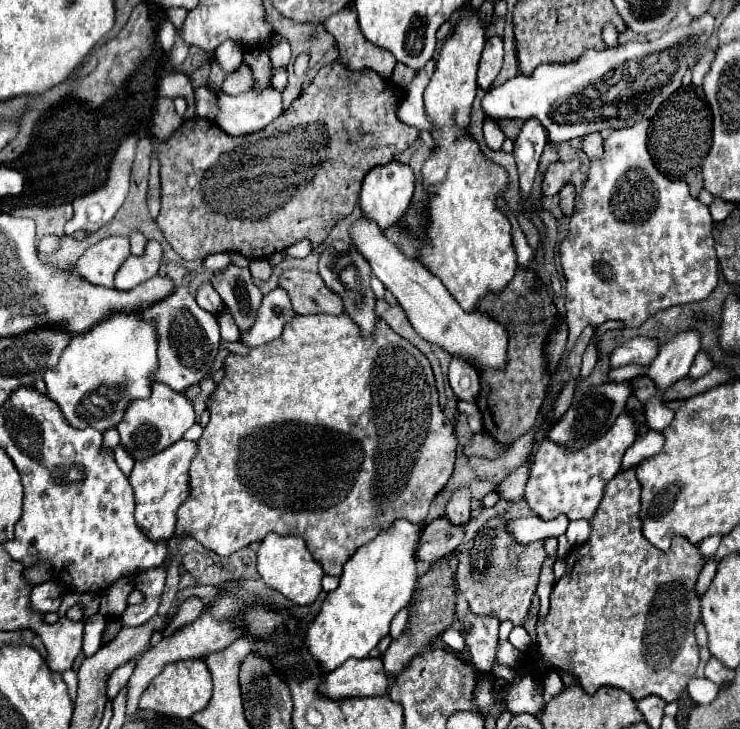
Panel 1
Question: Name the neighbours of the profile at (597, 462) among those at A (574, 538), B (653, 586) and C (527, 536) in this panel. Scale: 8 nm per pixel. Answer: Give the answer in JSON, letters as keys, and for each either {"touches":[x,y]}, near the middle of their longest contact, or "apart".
{"A":{"touches":[579,519]},"B":{"touches":[602,496]},"C":{"touches":[553,518]}}

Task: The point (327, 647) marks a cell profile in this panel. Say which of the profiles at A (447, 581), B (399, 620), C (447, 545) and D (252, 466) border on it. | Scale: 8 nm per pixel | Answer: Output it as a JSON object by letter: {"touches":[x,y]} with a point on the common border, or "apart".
{"A":{"touches":[414,591]},"B":{"touches":[393,618]},"C":{"touches":[417,548]},"D":{"touches":[375,536]}}

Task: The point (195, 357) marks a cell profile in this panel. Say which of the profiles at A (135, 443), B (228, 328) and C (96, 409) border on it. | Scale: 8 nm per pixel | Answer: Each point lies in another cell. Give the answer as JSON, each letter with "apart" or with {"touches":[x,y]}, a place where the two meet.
{"A":{"touches":[169,386]},"B":{"touches":[218,326]},"C":{"touches":[158,342]}}

